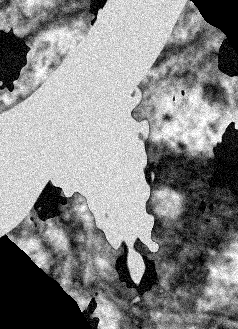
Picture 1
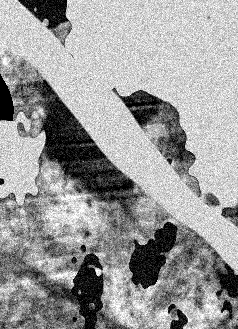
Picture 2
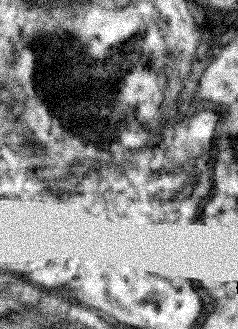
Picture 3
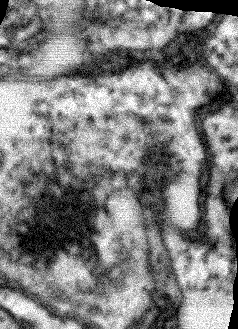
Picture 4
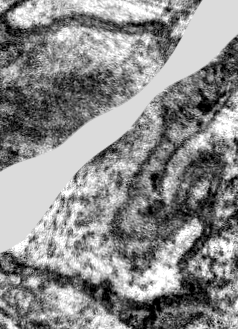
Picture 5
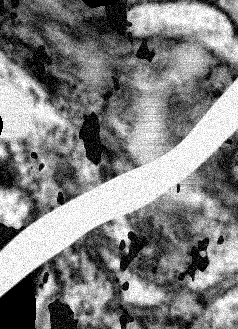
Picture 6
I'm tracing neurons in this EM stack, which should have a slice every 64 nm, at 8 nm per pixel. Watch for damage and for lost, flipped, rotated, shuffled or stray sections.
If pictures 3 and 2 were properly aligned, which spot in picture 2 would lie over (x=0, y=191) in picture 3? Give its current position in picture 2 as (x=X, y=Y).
(x=11, y=245)

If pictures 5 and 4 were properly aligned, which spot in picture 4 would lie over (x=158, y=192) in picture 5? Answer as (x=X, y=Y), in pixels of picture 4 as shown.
(x=149, y=174)

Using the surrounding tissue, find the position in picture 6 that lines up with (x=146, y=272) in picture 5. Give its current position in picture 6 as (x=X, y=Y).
(x=146, y=286)

